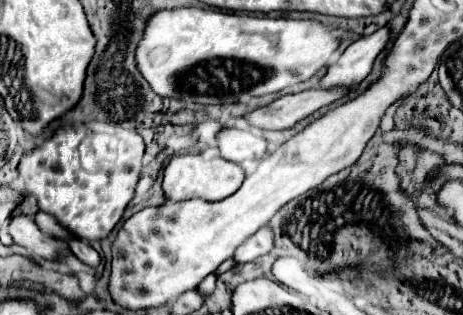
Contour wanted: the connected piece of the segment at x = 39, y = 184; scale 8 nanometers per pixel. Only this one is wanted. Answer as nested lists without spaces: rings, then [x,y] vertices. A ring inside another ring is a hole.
[[[109,122],[65,126],[65,128],[59,128],[39,148],[35,148],[33,152],[21,158],[19,174],[23,178],[25,190],[37,198],[39,208],[43,212],[53,214],[67,230],[77,234],[77,238],[81,240],[101,240],[121,220],[121,214],[127,202],[135,194],[135,186],[141,172],[143,150],[145,150],[143,138],[135,130],[125,130]]]

